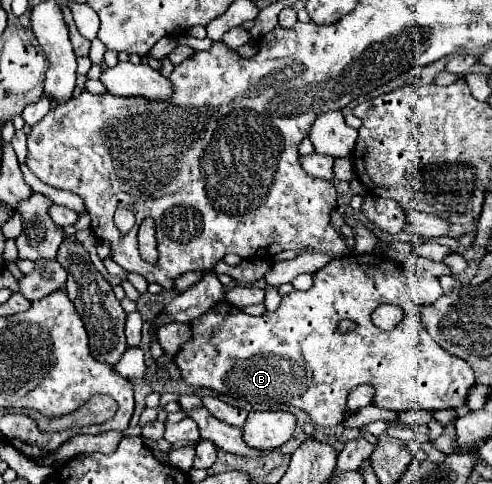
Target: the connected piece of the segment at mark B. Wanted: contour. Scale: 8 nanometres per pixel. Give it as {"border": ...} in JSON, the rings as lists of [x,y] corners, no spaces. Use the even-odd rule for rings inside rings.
{"border":[[[351,254],[331,260],[317,270],[313,286],[305,292],[293,290],[283,296],[281,306],[275,312],[263,316],[249,316],[229,302],[217,302],[209,312],[191,322],[191,338],[175,354],[175,366],[181,378],[191,388],[209,388],[217,394],[231,396],[249,404],[287,404],[303,408],[311,420],[319,426],[337,426],[343,422],[347,396],[353,388],[369,384],[375,388],[375,404],[389,404],[385,410],[447,410],[467,404],[467,394],[475,384],[473,370],[465,360],[445,352],[421,324],[421,316],[409,300],[409,288],[403,282],[399,266],[379,254]],[[379,304],[395,304],[403,308],[403,320],[389,332],[377,328],[371,322],[371,312]],[[339,320],[357,322],[357,330],[351,334],[339,334]]]}

